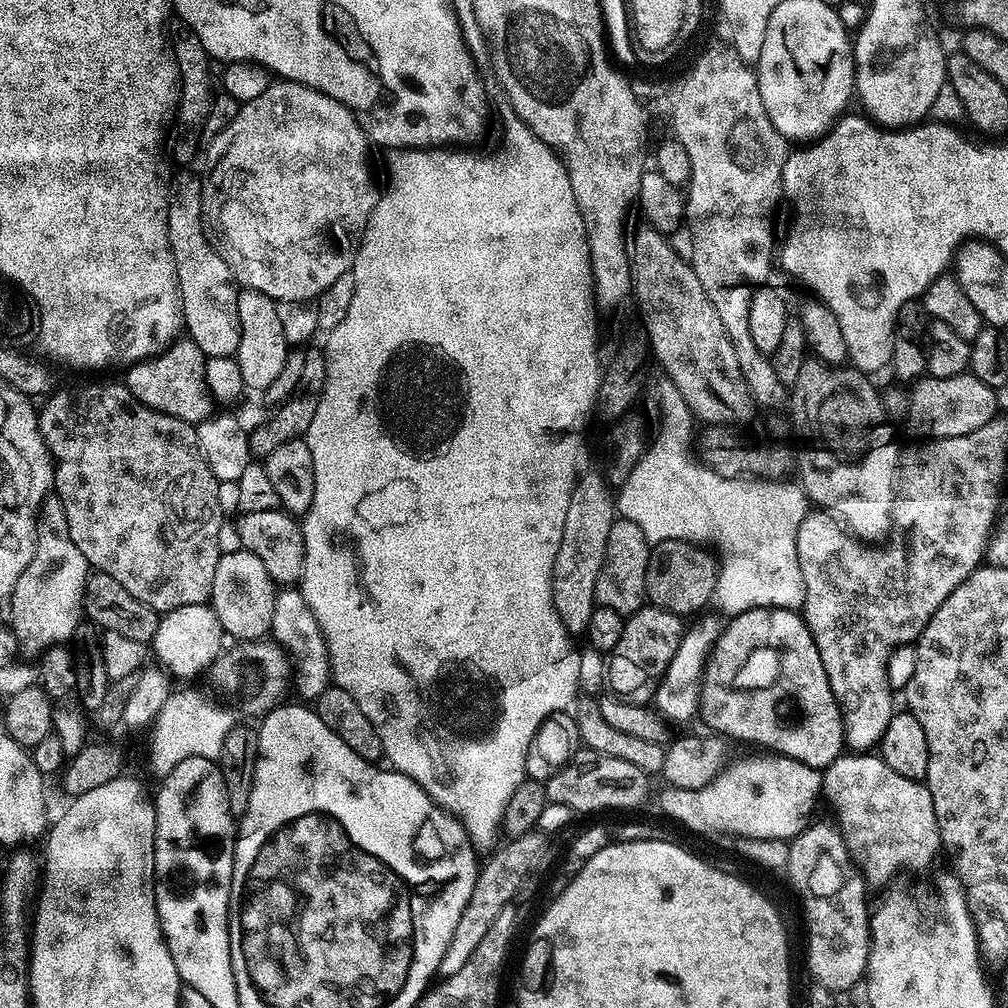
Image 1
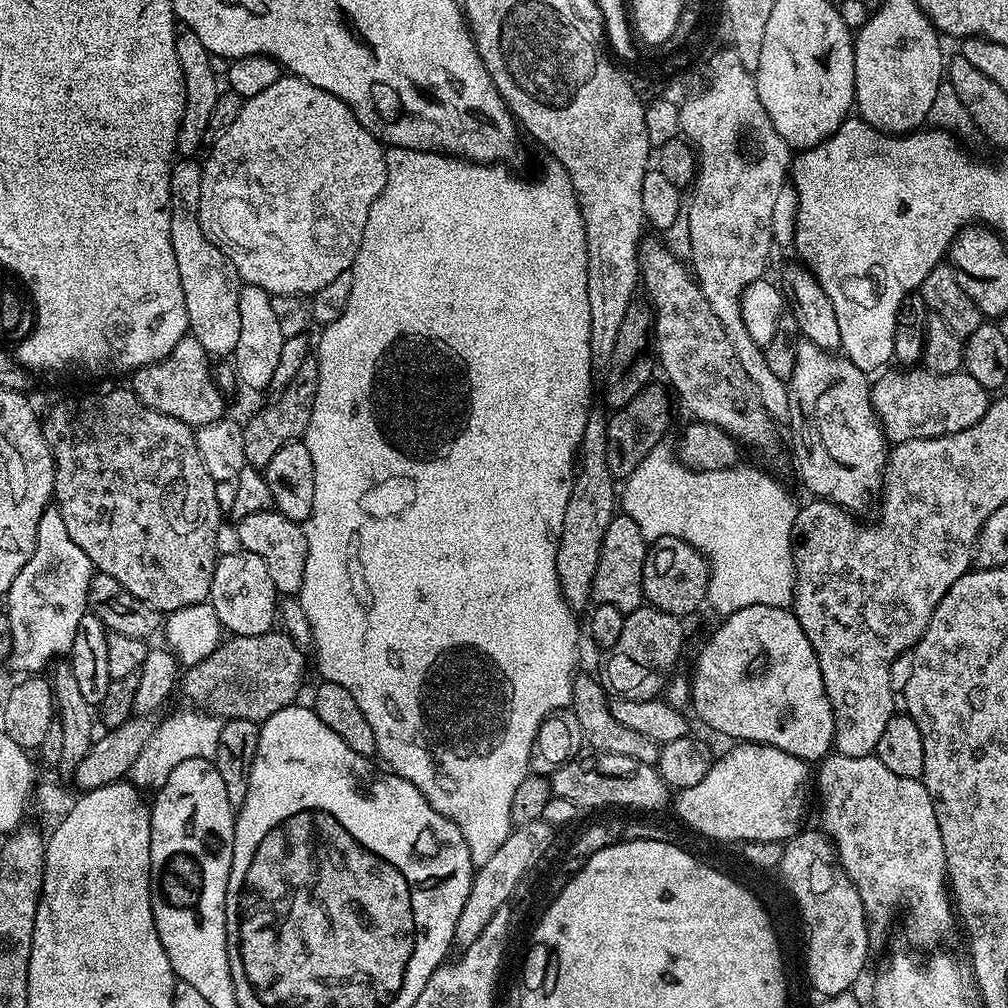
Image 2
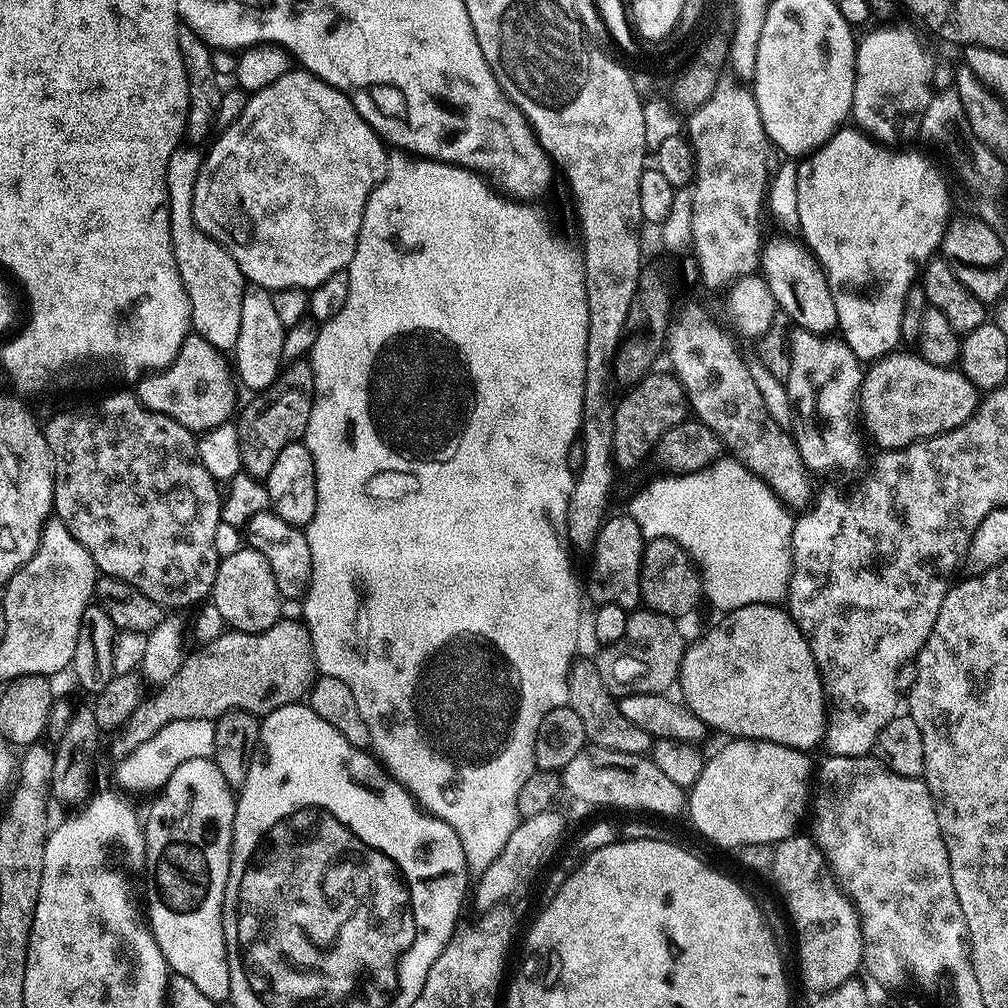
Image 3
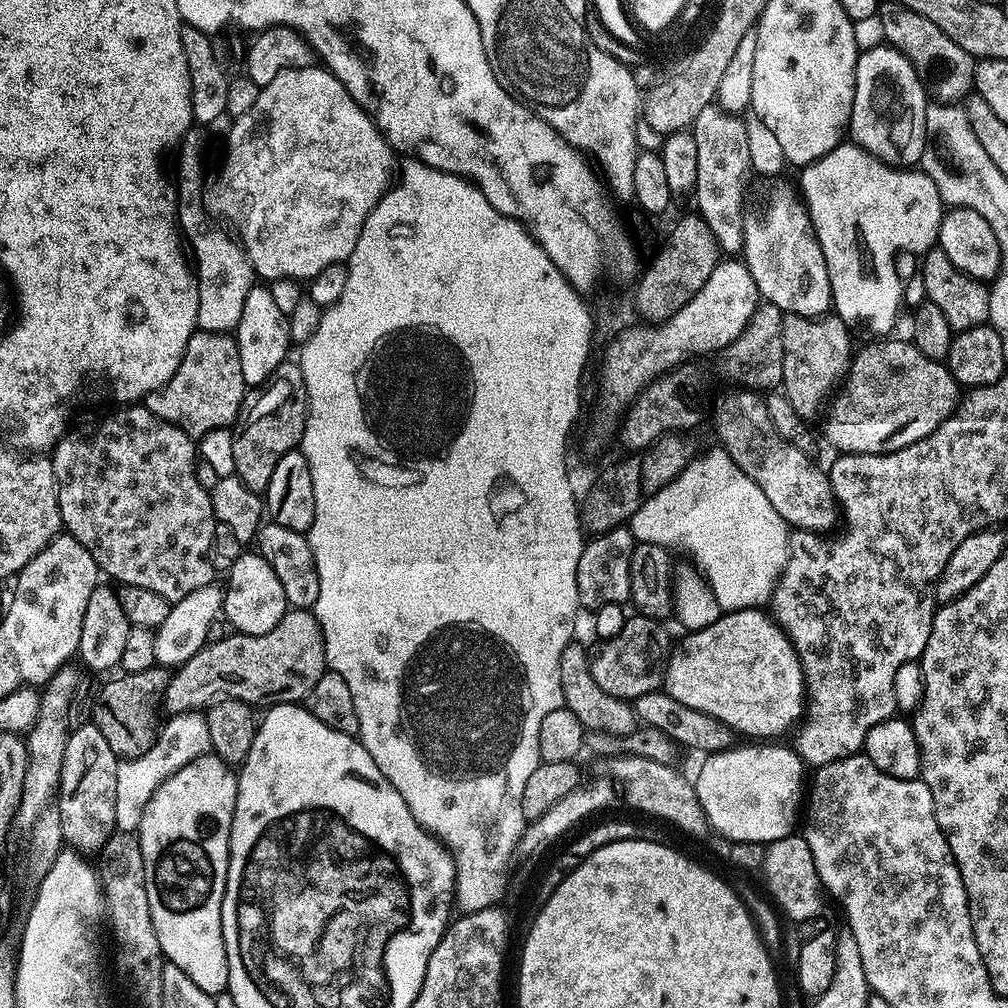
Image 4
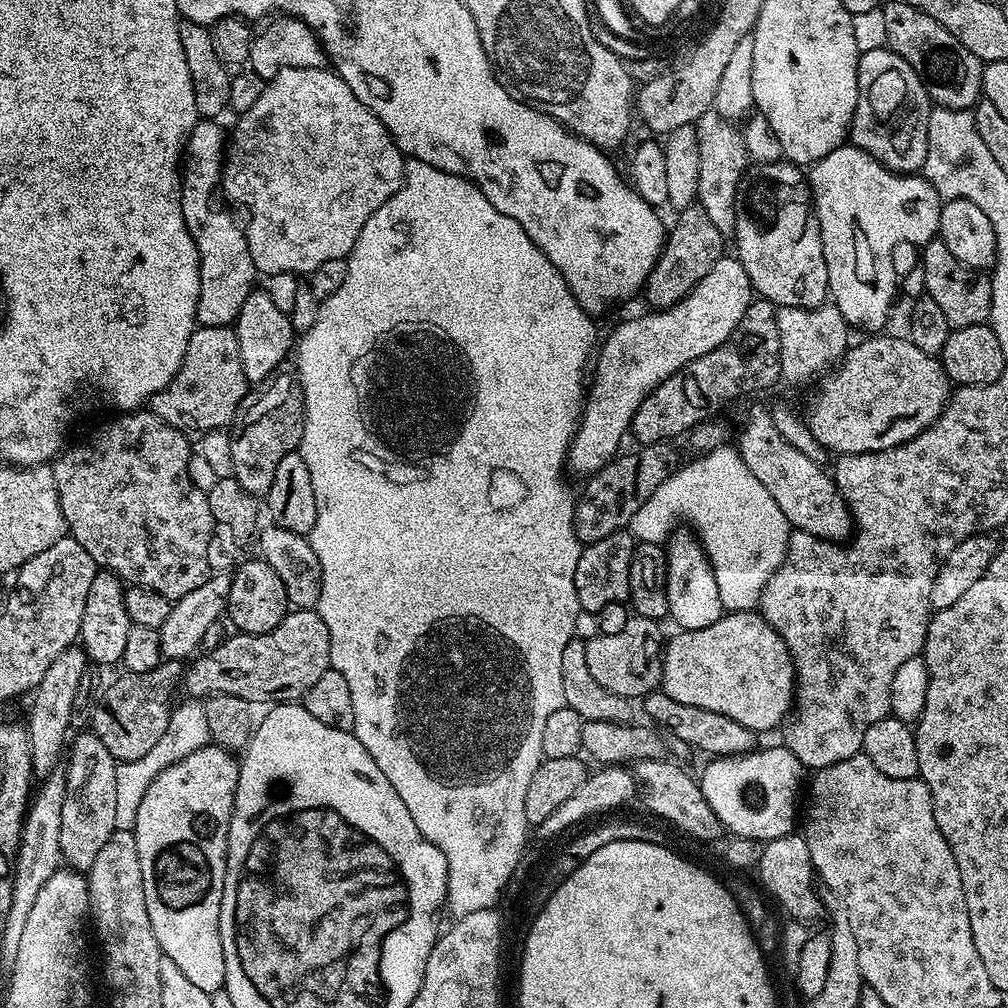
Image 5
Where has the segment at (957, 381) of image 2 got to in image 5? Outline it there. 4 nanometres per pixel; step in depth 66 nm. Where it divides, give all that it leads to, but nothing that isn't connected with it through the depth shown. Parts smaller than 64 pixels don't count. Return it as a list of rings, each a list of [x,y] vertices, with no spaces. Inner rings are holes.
[[[872,334],[861,344],[853,343],[842,357],[842,363],[823,377],[820,389],[812,400],[807,426],[814,438],[832,454],[850,452],[881,452],[895,446],[928,428],[944,411],[950,395],[950,381],[944,375],[939,359],[914,346],[911,340],[900,336]]]

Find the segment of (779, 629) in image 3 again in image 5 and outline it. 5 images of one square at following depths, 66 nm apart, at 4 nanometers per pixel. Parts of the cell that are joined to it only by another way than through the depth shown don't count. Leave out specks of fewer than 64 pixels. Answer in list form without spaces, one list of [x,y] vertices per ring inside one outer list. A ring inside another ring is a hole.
[[[755,611],[728,612],[702,630],[680,630],[662,648],[662,691],[674,702],[714,710],[763,734],[783,725],[794,704],[792,659],[784,639]]]

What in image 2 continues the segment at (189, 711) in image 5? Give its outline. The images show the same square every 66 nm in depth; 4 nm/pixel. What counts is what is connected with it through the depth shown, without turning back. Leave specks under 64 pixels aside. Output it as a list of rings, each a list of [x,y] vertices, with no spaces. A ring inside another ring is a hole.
[[[203,710],[192,711],[196,712],[176,712],[173,716],[168,716],[165,720],[161,719],[157,723],[150,742],[146,742],[146,746],[140,751],[130,769],[131,783],[137,789],[160,789],[166,782],[166,778],[170,778],[174,766],[179,766],[190,758],[213,759],[218,750],[221,721]]]

